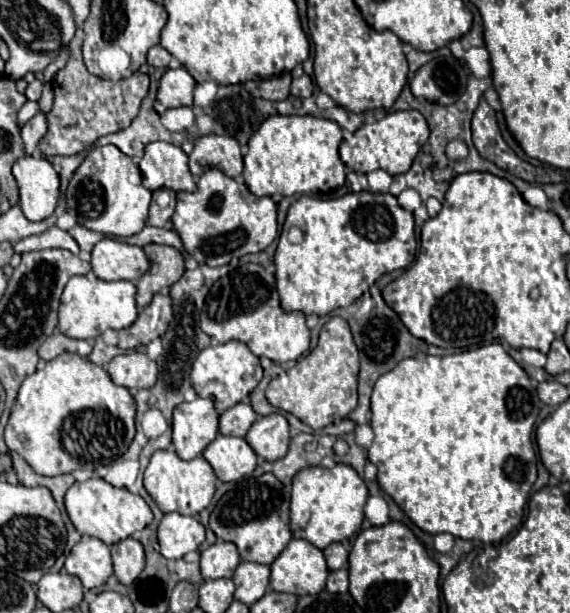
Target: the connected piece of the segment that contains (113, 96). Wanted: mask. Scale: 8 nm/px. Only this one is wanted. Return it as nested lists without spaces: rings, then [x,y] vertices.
[[[76,30],[74,40],[68,44],[70,56],[62,70],[58,70],[56,78],[52,80],[54,90],[54,106],[48,114],[48,132],[44,134],[42,142],[38,144],[38,150],[44,156],[76,156],[86,152],[98,138],[124,130],[132,124],[136,118],[142,100],[148,94],[148,76],[134,72],[128,80],[122,80],[118,84],[106,82],[98,76],[92,76],[84,62],[82,62],[82,30]]]

